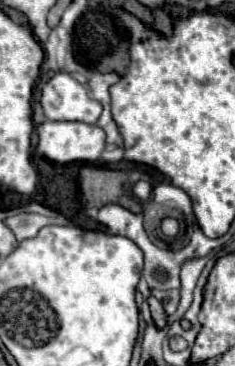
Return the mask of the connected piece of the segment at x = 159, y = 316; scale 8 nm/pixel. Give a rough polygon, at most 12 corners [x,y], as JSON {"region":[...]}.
{"region":[[150,295],[152,318],[158,328],[165,325],[166,313],[162,304]]}

